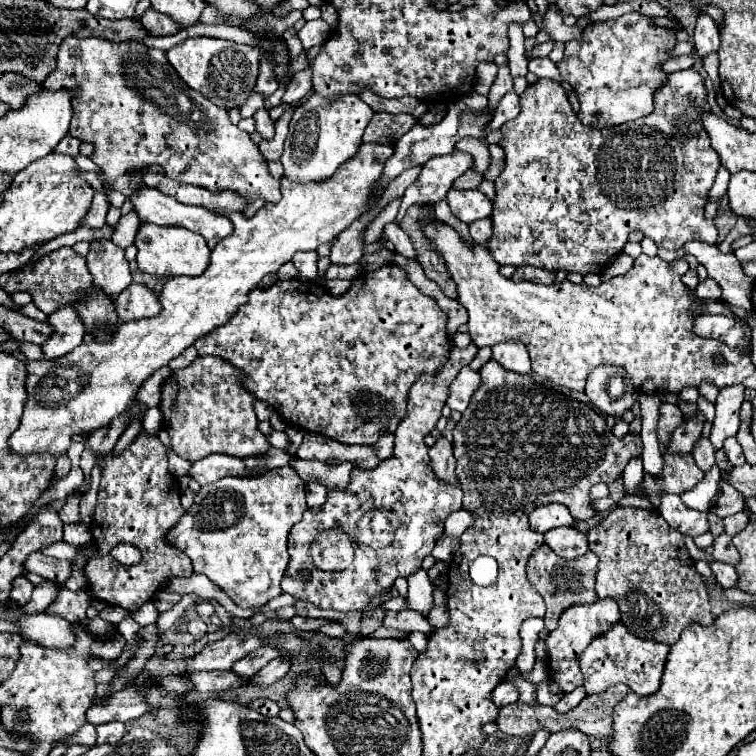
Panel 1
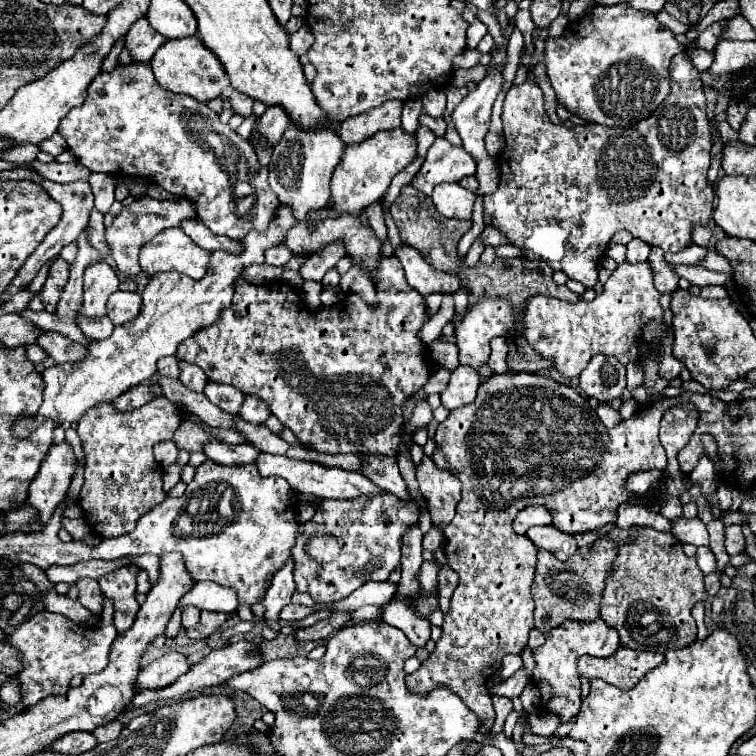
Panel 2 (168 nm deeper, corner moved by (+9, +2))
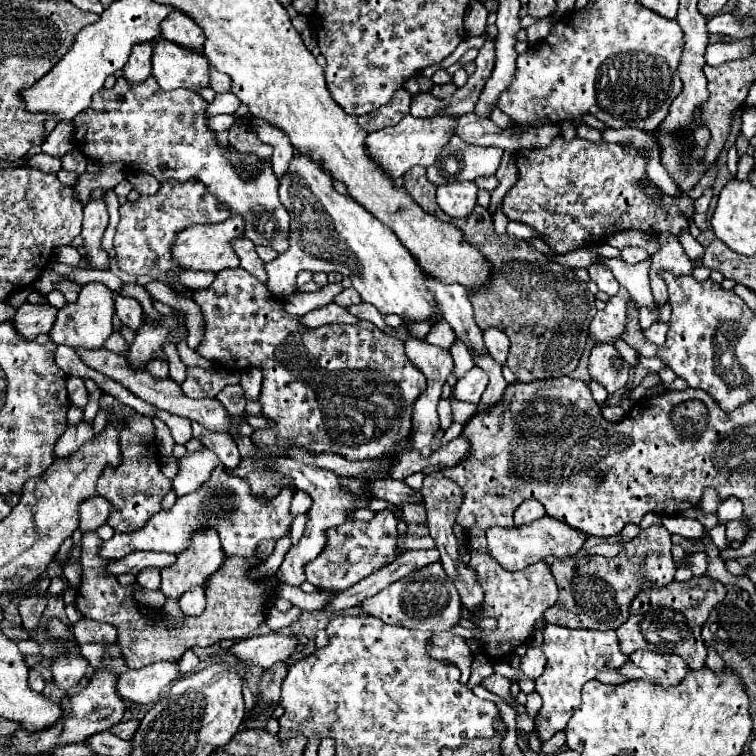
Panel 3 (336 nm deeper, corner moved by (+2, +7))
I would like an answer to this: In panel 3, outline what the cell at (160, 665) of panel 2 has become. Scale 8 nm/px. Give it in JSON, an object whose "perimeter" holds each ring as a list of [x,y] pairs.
{"perimeter":[[[155,662],[149,668],[127,670],[119,674],[117,692],[123,700],[135,704],[151,704],[159,698],[165,686],[179,678],[177,662]]]}

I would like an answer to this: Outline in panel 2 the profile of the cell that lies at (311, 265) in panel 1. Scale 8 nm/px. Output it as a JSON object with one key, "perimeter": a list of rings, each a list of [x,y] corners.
{"perimeter":[[[286,245],[272,247],[272,249],[268,249],[268,253],[266,253],[266,263],[268,263],[268,265],[282,267],[290,257],[292,257],[292,251],[290,251]]]}

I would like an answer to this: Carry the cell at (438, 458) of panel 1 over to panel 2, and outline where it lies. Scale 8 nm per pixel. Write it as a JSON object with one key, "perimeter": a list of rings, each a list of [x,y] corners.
{"perimeter":[[[424,455],[424,459],[416,467],[416,479],[420,493],[428,501],[432,523],[448,525],[460,501],[460,481],[444,469],[436,469],[436,463],[428,455]]]}

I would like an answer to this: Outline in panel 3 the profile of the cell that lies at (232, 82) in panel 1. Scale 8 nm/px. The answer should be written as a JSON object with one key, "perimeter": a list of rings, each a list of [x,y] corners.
{"perimeter":[[[161,38],[153,46],[153,78],[159,88],[199,90],[209,86],[209,62],[201,52],[187,52],[185,48]]]}

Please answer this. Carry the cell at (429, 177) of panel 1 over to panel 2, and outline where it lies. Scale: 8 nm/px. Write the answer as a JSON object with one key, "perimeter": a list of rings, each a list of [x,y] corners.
{"perimeter":[[[436,137],[434,145],[428,149],[422,169],[416,173],[412,181],[412,185],[424,195],[430,195],[432,189],[440,183],[458,183],[462,177],[476,173],[472,155],[466,153],[462,147],[450,149],[444,141],[444,137]]]}

